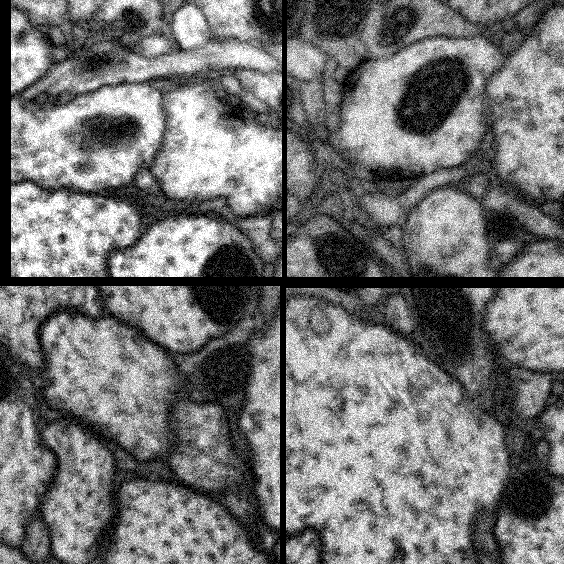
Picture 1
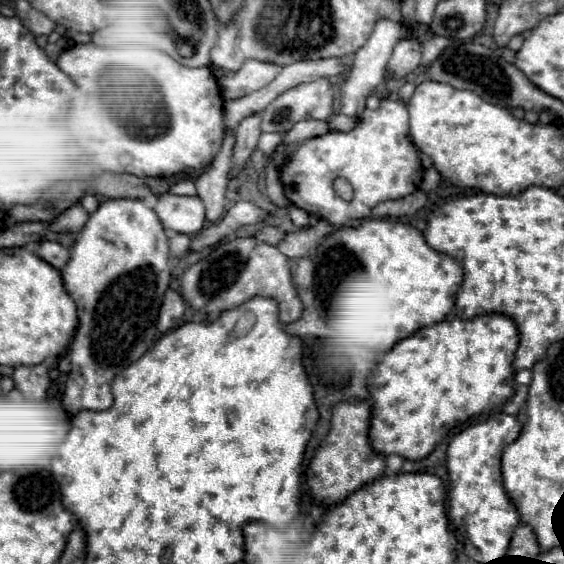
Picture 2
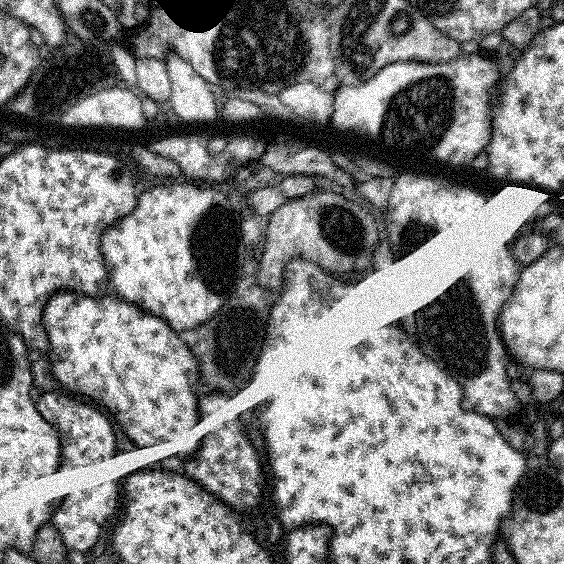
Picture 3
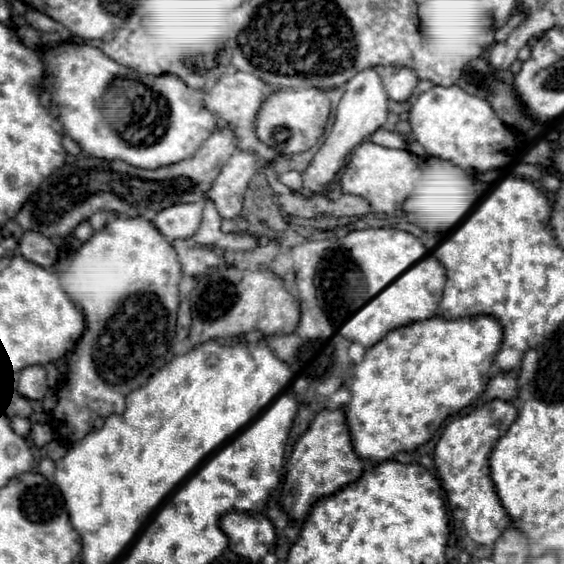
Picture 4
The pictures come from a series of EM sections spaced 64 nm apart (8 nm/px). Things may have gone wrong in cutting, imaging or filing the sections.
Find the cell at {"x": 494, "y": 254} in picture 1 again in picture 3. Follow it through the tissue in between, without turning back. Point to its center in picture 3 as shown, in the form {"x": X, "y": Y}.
{"x": 527, "y": 250}

